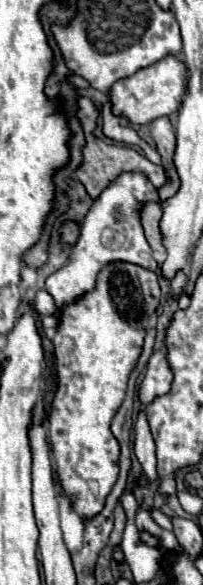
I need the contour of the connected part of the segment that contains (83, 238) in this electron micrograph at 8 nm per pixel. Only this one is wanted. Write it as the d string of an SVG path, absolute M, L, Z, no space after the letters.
M138 171L120 173L94 199L88 215L82 221L80 237L68 257L68 263L46 279L46 291L52 295L54 305L56 305L56 311L54 311L56 319L60 319L60 311L66 305L72 305L84 293L90 293L96 289L98 273L108 263L126 261L126 263L134 263L144 269L156 271L152 247L148 245L142 223L140 223L140 209L150 201L158 201L158 189L150 183L150 179L144 173L138 173Z

